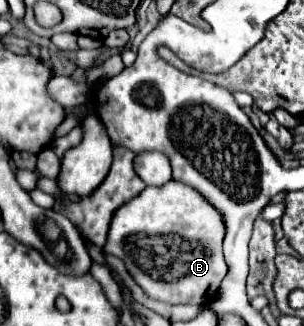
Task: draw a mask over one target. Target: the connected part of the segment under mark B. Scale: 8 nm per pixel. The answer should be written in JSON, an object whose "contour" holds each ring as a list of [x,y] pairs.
{"contour":[[[169,181],[163,187],[147,187],[115,211],[103,251],[123,259],[131,277],[153,299],[171,305],[209,305],[213,295],[217,295],[217,287],[221,287],[221,279],[227,275],[221,249],[223,237],[225,223],[221,213],[193,187]]]}

